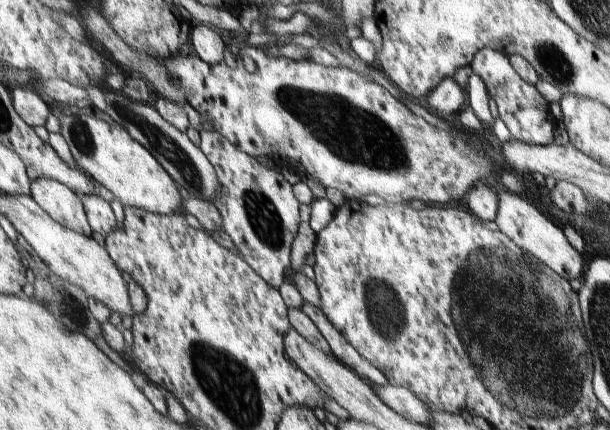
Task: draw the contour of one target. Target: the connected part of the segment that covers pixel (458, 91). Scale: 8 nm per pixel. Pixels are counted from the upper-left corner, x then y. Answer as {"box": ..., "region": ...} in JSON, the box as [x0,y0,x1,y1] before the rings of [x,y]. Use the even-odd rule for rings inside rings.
{"box":[427,77,465,113],"region":[[[445,77],[439,85],[437,85],[437,93],[431,93],[427,97],[427,105],[429,105],[429,111],[439,111],[439,113],[457,113],[457,111],[463,111],[465,109],[465,93],[463,93],[463,87],[459,87],[451,77]]]}

